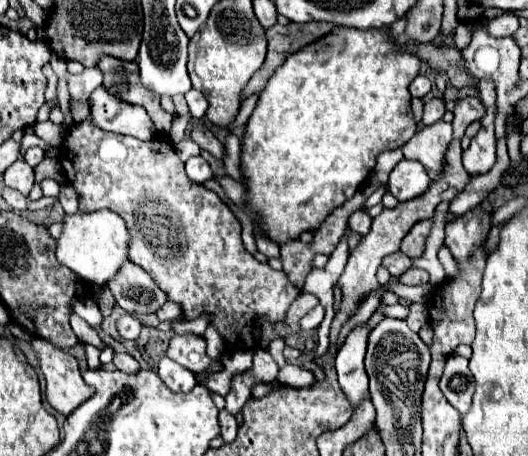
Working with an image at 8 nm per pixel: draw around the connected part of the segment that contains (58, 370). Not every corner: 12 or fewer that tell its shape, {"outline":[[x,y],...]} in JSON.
{"outline":[[37,337],[47,401],[67,417],[95,395],[73,355]]}

